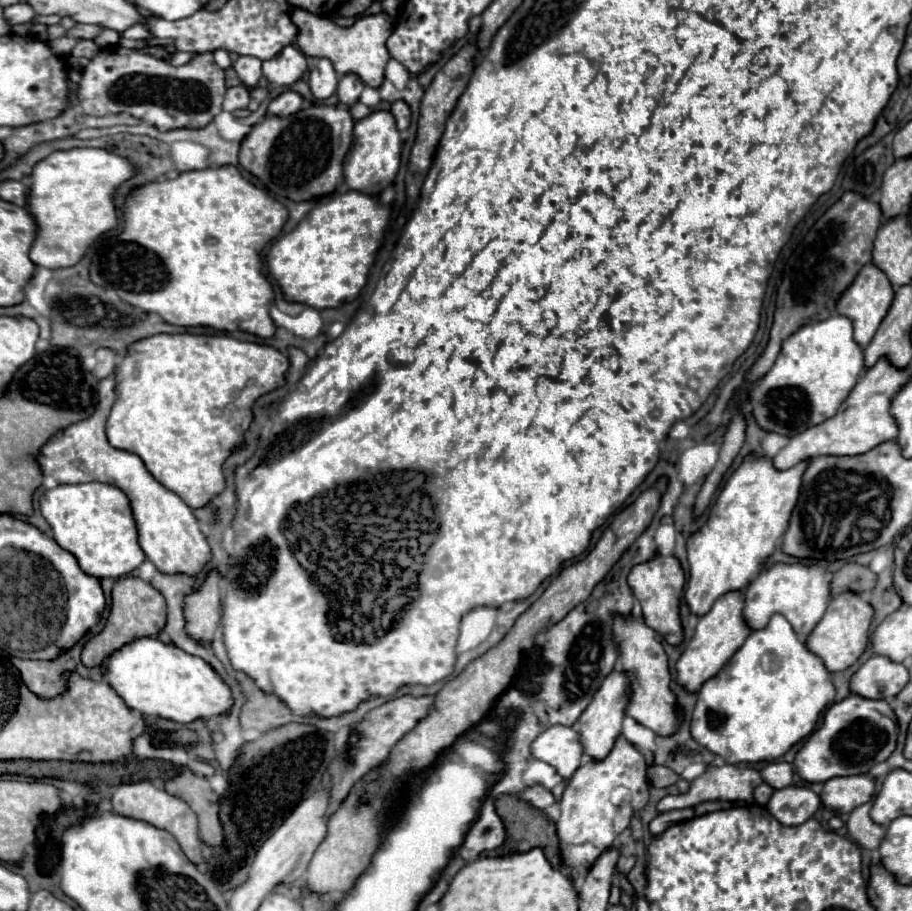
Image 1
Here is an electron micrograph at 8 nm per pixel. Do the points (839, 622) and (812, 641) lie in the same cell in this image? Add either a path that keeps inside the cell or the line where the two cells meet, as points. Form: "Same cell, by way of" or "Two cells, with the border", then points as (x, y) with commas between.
Same cell, by way of (823, 629)

